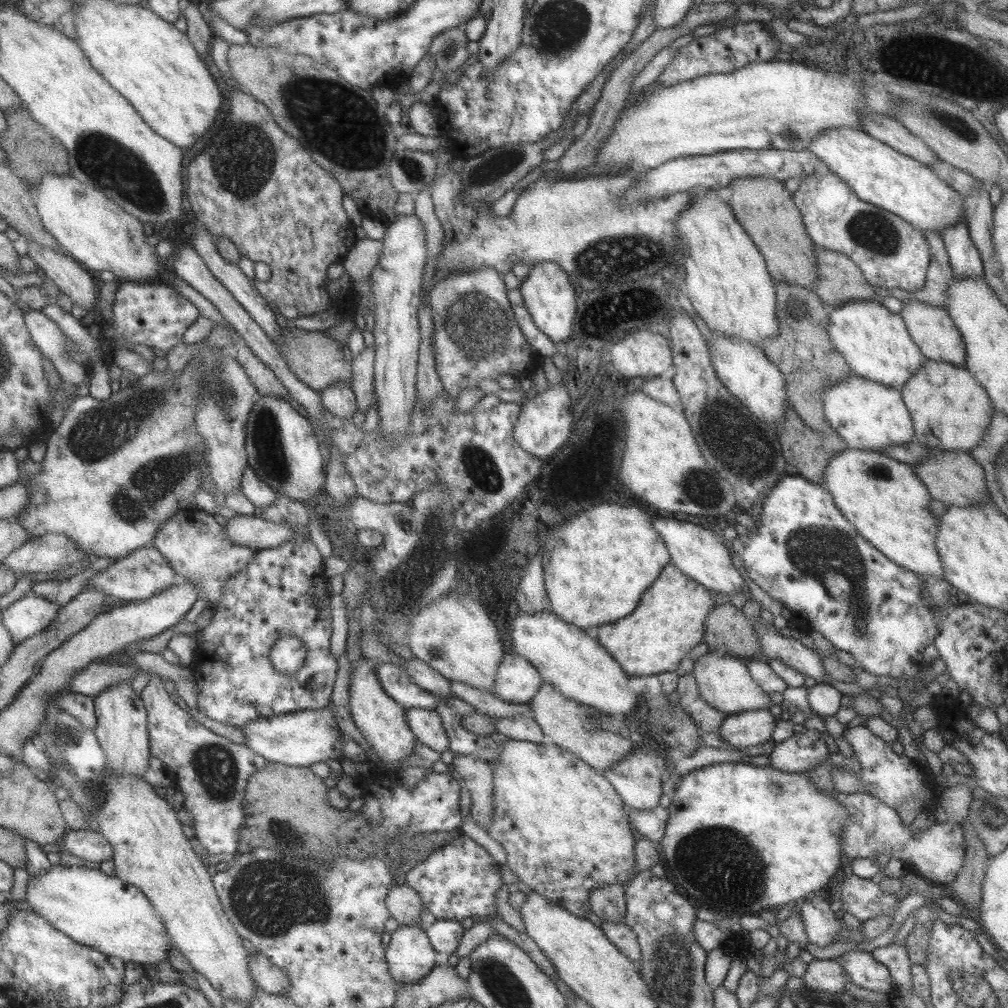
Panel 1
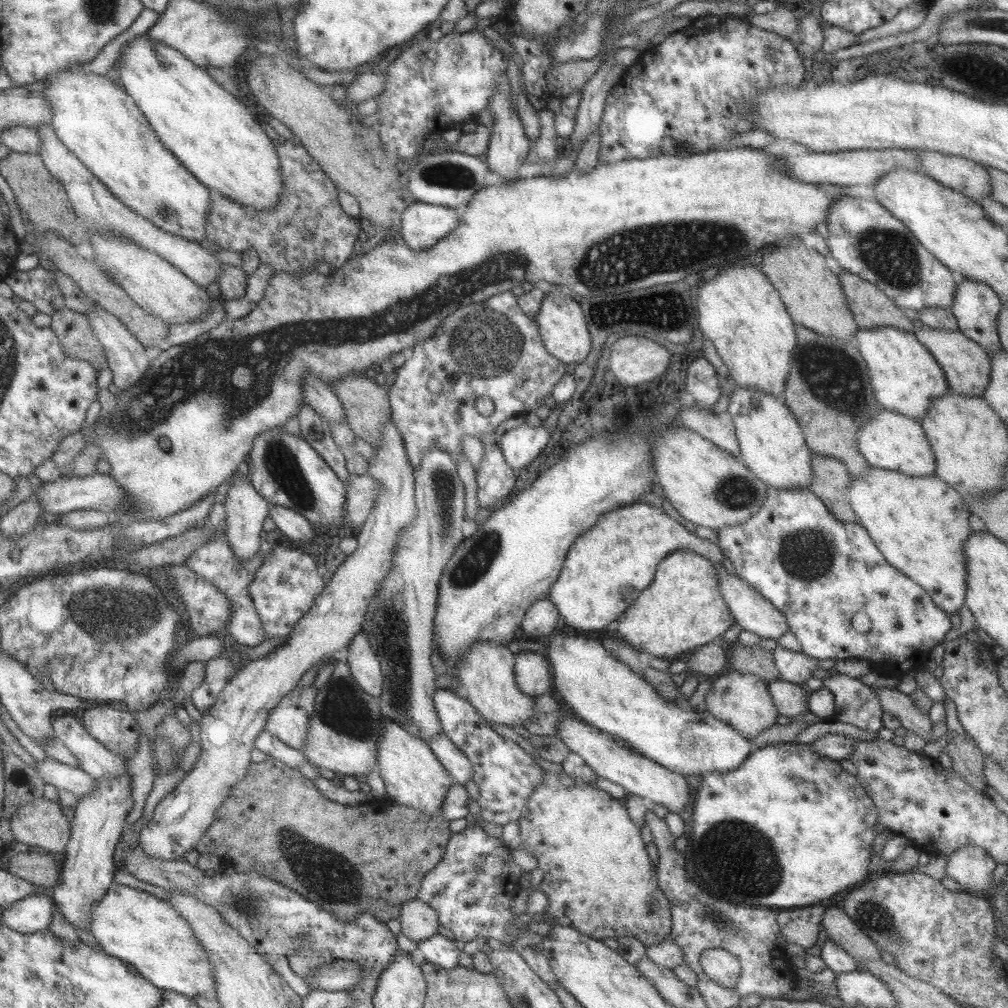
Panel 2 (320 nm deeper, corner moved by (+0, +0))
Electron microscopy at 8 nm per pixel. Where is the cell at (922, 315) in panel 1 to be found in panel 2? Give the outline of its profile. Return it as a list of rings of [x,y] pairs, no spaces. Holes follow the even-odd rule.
[[[924,325],[913,333],[942,368],[948,388],[953,393],[982,397],[990,377],[990,356],[976,342],[969,340],[958,330],[931,330]]]

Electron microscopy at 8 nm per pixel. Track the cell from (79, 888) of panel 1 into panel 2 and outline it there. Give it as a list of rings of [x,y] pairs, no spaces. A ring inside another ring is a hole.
[[[112,883],[91,909],[93,938],[105,954],[134,966],[139,974],[158,989],[186,996],[214,997],[214,972],[205,949],[189,923],[163,899],[123,884]]]

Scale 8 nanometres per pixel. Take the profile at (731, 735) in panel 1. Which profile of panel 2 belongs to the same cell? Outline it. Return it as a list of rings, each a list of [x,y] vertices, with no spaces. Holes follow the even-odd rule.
[[[557,634],[547,643],[546,660],[550,672],[553,672],[552,692],[559,701],[587,725],[593,726],[611,738],[624,740],[631,750],[656,762],[659,766],[684,777],[686,774],[693,776],[698,774],[703,778],[710,772],[725,773],[735,770],[743,764],[751,752],[749,739],[739,735],[737,731],[711,716],[706,710],[690,711],[681,708],[674,701],[663,698],[645,679],[609,654],[597,639]]]

